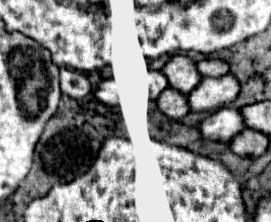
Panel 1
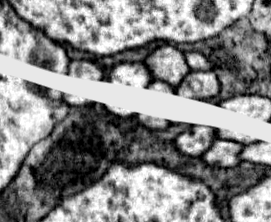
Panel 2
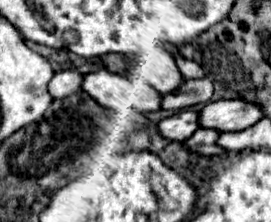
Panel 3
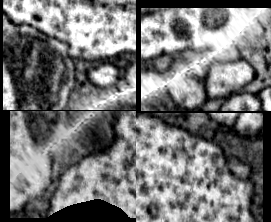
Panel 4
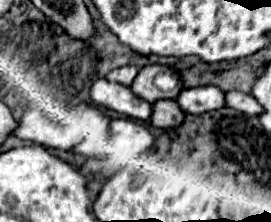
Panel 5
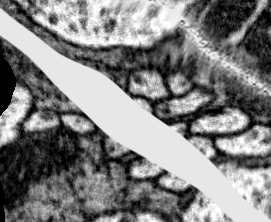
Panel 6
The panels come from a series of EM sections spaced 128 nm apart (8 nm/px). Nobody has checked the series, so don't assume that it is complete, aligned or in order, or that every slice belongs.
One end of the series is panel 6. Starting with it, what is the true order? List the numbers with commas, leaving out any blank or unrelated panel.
6, 5, 3, 2, 1, 4

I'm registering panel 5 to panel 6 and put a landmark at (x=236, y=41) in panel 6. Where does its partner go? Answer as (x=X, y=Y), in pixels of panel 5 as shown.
(x=73, y=46)

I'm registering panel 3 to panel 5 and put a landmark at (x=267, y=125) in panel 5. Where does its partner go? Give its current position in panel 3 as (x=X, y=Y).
(x=17, y=116)

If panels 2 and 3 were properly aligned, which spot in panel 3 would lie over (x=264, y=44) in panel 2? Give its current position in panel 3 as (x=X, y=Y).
(x=264, y=48)

